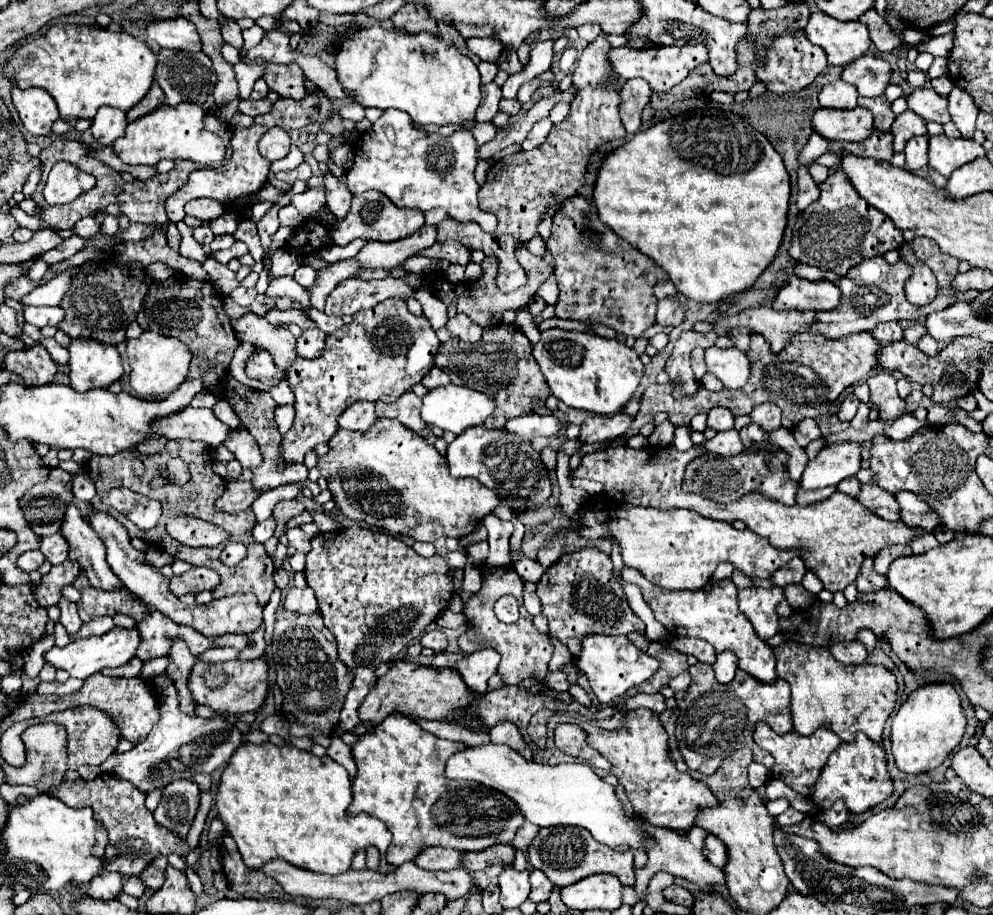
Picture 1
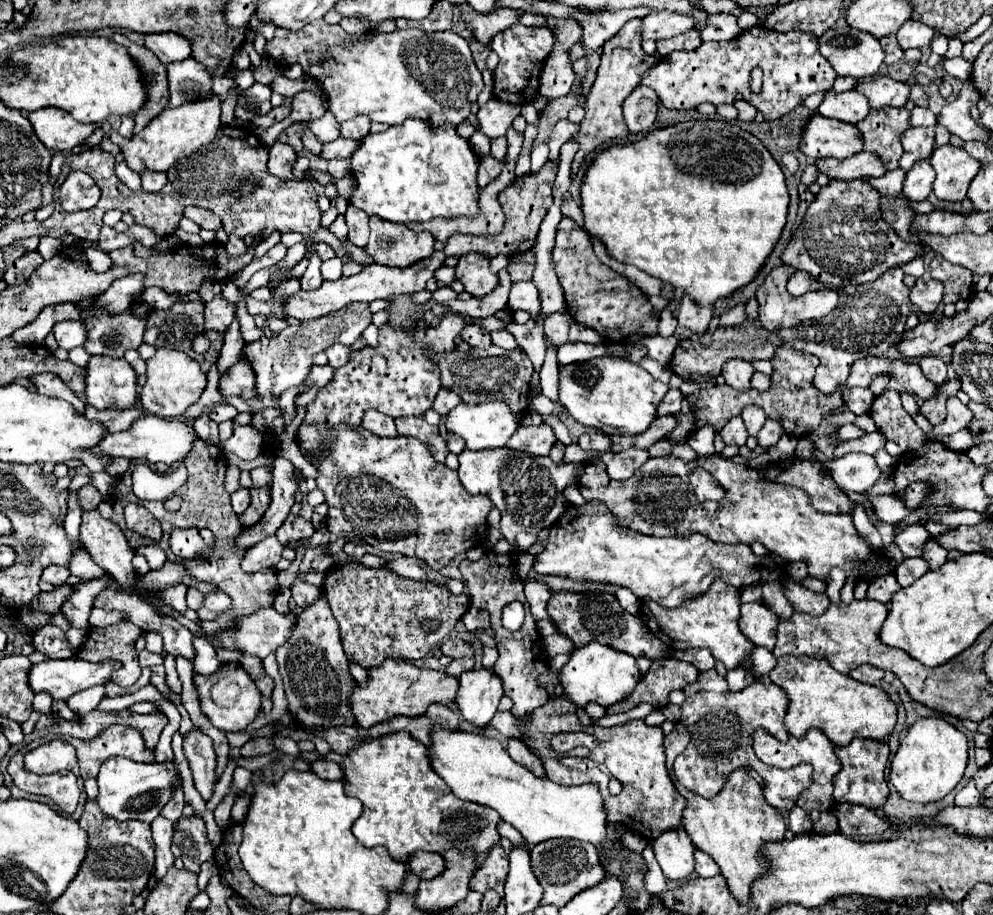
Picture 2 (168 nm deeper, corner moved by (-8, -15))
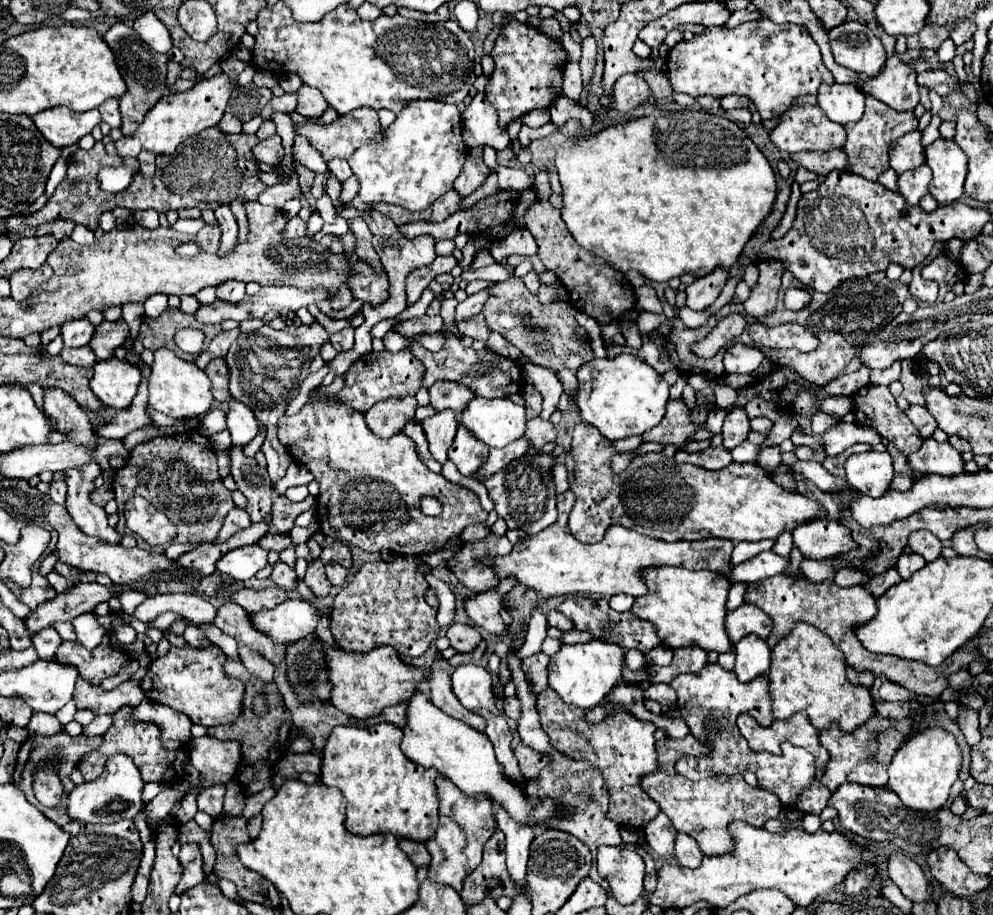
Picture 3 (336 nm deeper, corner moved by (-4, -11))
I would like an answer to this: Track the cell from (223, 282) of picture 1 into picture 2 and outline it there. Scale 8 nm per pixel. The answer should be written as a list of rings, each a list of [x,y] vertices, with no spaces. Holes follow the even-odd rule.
[[[435,250],[427,260],[419,260],[419,264],[411,264],[411,268],[387,268],[383,264],[371,264],[367,268],[363,268],[359,274],[355,276],[349,276],[349,278],[341,278],[341,280],[335,280],[335,282],[323,282],[317,290],[313,292],[297,292],[295,296],[291,296],[287,300],[287,304],[283,306],[279,298],[273,298],[269,302],[259,302],[259,300],[253,300],[251,296],[247,298],[247,310],[249,314],[263,314],[263,316],[269,316],[269,314],[277,314],[281,318],[281,314],[289,314],[297,320],[309,320],[309,318],[319,318],[319,316],[327,316],[331,312],[337,312],[339,308],[355,302],[355,300],[361,300],[361,302],[373,302],[377,298],[389,298],[389,296],[397,296],[397,294],[413,294],[413,292],[421,292],[425,290],[425,282],[435,274],[435,270],[439,266],[443,266],[443,260],[445,260],[445,254]]]

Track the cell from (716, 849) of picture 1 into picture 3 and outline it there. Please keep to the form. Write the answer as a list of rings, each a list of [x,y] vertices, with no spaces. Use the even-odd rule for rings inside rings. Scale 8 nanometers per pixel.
[[[677,834],[677,838],[675,838],[675,858],[681,866],[697,868],[703,860],[703,852],[699,850],[697,842],[691,836]]]

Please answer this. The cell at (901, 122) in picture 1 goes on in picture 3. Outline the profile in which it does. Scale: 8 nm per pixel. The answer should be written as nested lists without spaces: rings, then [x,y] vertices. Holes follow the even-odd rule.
[[[913,130],[905,136],[901,136],[899,140],[895,140],[895,144],[891,144],[891,168],[897,174],[903,174],[911,168],[917,168],[925,162],[925,154],[923,154],[923,146],[921,146],[921,132]]]

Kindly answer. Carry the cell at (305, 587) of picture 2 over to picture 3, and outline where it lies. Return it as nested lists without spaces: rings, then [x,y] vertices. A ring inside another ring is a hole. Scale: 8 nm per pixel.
[[[275,562],[271,564],[273,566],[273,572],[271,572],[271,580],[283,588],[283,590],[295,590],[295,580],[297,580],[297,574],[295,570],[291,570],[287,564],[283,562]]]

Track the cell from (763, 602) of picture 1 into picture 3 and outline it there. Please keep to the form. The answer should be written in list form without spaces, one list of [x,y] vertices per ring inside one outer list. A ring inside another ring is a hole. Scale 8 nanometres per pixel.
[[[743,604],[737,610],[729,612],[725,618],[725,630],[733,644],[737,644],[747,634],[757,634],[761,638],[767,638],[771,632],[771,618],[751,604]]]

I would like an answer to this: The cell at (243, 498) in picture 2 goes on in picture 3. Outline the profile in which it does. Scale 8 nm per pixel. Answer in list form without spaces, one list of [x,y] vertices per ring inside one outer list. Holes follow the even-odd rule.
[[[233,508],[233,510],[227,514],[225,522],[223,522],[223,528],[221,528],[221,532],[219,532],[215,544],[223,544],[223,542],[227,542],[235,532],[245,530],[245,528],[249,528],[249,526],[251,526],[251,518],[249,518],[249,514],[243,512],[243,510],[239,510],[239,508]]]

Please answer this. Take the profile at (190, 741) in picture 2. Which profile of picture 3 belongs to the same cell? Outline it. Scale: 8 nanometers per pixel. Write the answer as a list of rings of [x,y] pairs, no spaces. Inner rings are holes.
[[[211,786],[201,790],[197,796],[199,810],[203,810],[213,818],[219,818],[223,814],[223,794],[225,794],[225,786]]]

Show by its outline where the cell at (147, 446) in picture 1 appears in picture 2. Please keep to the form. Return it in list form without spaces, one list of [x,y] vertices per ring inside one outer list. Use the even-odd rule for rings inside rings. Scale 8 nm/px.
[[[87,484],[87,486],[83,486],[79,490],[79,506],[81,506],[83,512],[95,510],[101,500],[103,500],[103,496],[101,496],[101,492],[93,484]]]

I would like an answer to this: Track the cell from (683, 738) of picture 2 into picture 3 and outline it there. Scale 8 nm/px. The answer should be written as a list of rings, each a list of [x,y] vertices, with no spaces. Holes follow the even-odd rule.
[[[693,734],[685,736],[683,740],[665,738],[657,742],[657,770],[651,774],[641,776],[641,788],[659,804],[659,810],[669,816],[673,826],[679,832],[689,834],[697,840],[701,852],[705,856],[727,854],[733,848],[733,838],[727,830],[727,824],[733,820],[743,820],[751,826],[763,826],[765,820],[777,818],[781,812],[779,798],[763,788],[749,786],[741,774],[731,776],[729,782],[719,782],[715,778],[705,778],[703,784],[691,782],[677,774],[675,762],[683,756],[705,756],[711,752],[711,746],[695,740]]]

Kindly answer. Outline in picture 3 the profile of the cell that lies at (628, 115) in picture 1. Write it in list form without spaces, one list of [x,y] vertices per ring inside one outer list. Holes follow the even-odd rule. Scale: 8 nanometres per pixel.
[[[625,74],[615,82],[615,90],[613,90],[615,108],[623,114],[641,106],[649,96],[651,96],[651,90],[647,82],[637,74]]]

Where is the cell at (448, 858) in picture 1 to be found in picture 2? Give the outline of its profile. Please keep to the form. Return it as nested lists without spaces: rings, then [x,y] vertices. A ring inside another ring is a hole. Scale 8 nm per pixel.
[[[417,852],[409,858],[409,868],[413,874],[417,874],[419,878],[433,878],[445,872],[445,860],[441,854],[433,854],[433,852]]]

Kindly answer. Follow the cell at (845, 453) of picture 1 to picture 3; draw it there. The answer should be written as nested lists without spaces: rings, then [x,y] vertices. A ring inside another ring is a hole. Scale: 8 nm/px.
[[[863,452],[849,456],[845,472],[849,484],[871,498],[883,496],[883,492],[891,488],[891,480],[895,476],[889,452]]]

